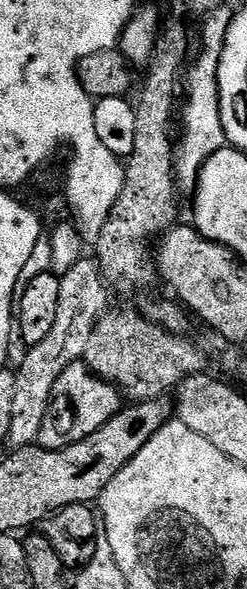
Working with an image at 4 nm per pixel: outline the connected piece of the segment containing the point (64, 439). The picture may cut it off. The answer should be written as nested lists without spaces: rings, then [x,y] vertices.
[[[84,362],[72,363],[55,381],[53,392],[49,394],[47,413],[43,417],[43,429],[39,429],[37,443],[49,451],[75,445],[83,437],[91,437],[95,429],[107,425],[122,409],[123,396],[112,383],[93,374]]]

